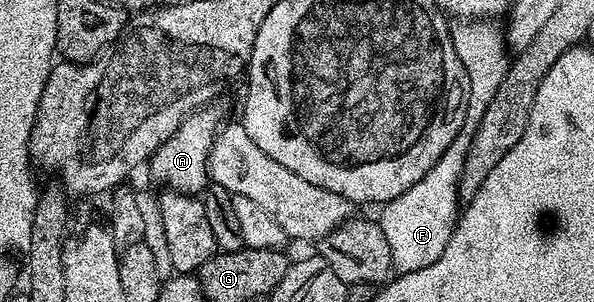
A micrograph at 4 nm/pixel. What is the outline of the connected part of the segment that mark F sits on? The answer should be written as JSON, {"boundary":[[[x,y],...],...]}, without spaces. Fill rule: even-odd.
{"boundary":[[[463,21],[460,27],[451,27],[453,49],[457,49],[457,57],[461,57],[461,65],[465,65],[467,74],[467,116],[463,127],[453,145],[445,149],[437,165],[433,165],[433,169],[429,169],[429,173],[425,173],[425,177],[413,185],[413,189],[405,189],[401,197],[382,204],[380,211],[383,212],[377,215],[378,225],[385,233],[385,241],[389,241],[392,268],[398,274],[413,273],[433,265],[433,261],[445,253],[445,245],[449,245],[449,237],[461,211],[459,178],[470,151],[471,138],[477,133],[485,109],[506,76],[509,64],[509,48],[504,32],[500,28],[498,31],[491,23],[494,22]]]}

